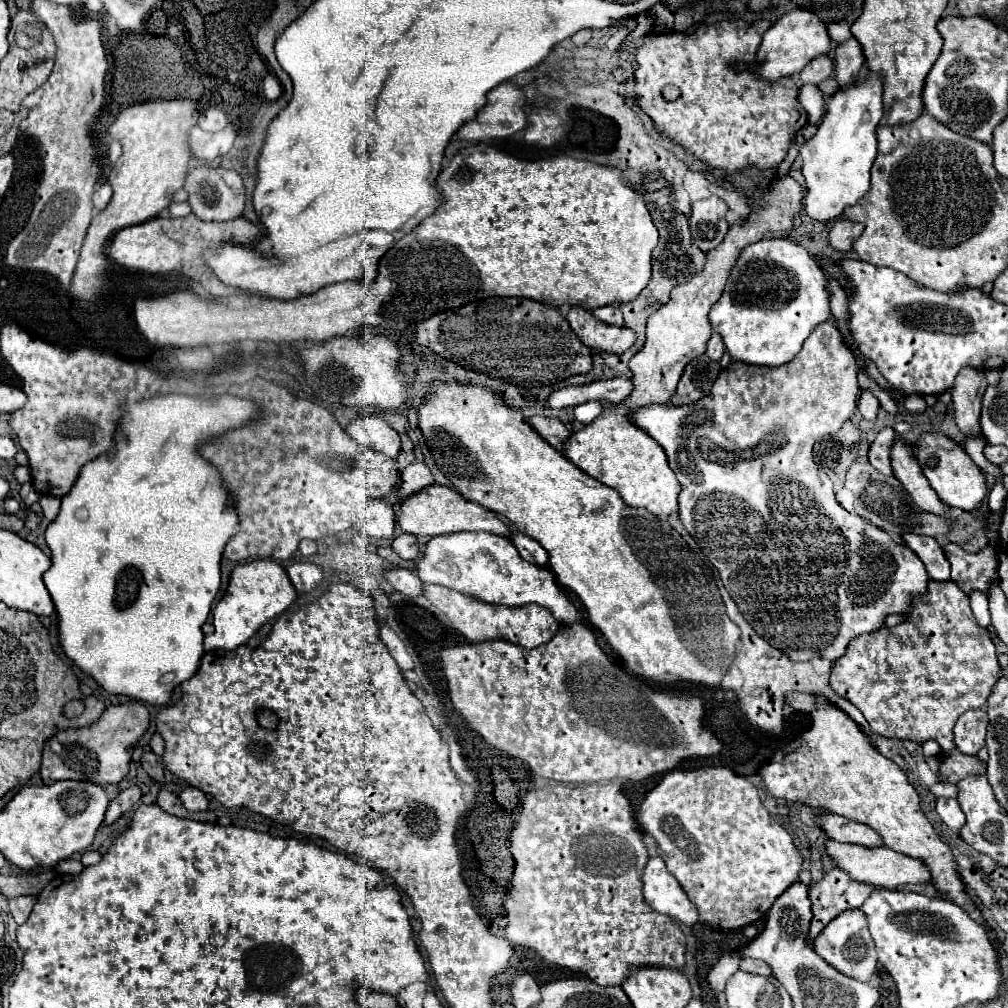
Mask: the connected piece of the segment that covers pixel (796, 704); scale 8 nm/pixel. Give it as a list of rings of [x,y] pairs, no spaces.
[[[790,693],[786,697],[786,703],[802,713],[812,713],[816,709],[816,699],[808,693]]]

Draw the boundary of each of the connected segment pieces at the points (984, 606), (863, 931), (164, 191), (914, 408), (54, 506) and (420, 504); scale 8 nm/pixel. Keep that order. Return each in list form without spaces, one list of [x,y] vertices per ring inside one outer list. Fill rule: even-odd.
[[[972,591],[970,595],[970,607],[974,611],[976,621],[980,621],[982,627],[990,627],[990,613],[988,613],[988,599],[980,591]]]
[[[850,909],[840,913],[836,919],[832,919],[822,933],[814,939],[814,951],[828,961],[828,965],[832,965],[834,969],[838,969],[840,973],[844,973],[846,977],[870,983],[872,975],[876,973],[876,965],[878,965],[878,957],[876,957],[876,949],[874,949],[874,941],[868,933],[866,927],[866,919],[864,913],[860,909]]]
[[[156,99],[134,103],[126,107],[114,125],[110,127],[110,137],[122,143],[122,155],[110,171],[108,183],[114,189],[110,205],[100,211],[86,233],[80,261],[76,265],[70,293],[78,299],[100,299],[106,287],[108,259],[104,255],[104,243],[108,235],[118,229],[144,223],[156,217],[162,209],[170,205],[170,197],[184,185],[184,177],[190,165],[188,149],[188,129],[198,123],[200,109],[192,99]]]
[[[910,395],[910,397],[906,397],[904,407],[906,407],[910,413],[922,413],[922,411],[926,409],[926,403],[924,403],[924,399],[922,399],[920,395]]]
[[[42,495],[38,503],[40,503],[42,511],[44,511],[44,517],[46,517],[48,521],[52,521],[52,519],[56,517],[58,509],[60,509],[60,499],[58,499],[58,497],[50,497],[50,495]]]
[[[430,485],[430,487],[422,489],[420,493],[402,501],[396,507],[396,519],[398,519],[398,525],[402,527],[402,531],[412,533],[416,537],[438,537],[438,535],[456,533],[456,531],[488,531],[494,535],[510,537],[508,525],[504,525],[492,511],[488,511],[486,507],[482,507],[478,503],[464,499],[454,489],[442,487],[442,485]]]

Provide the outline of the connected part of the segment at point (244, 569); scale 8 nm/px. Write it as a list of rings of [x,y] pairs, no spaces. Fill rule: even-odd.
[[[256,559],[244,565],[234,567],[230,575],[230,585],[228,585],[228,595],[224,595],[218,605],[214,607],[214,627],[216,631],[212,635],[204,637],[204,649],[214,651],[214,649],[236,649],[238,645],[246,643],[262,623],[268,619],[276,617],[282,613],[294,599],[296,599],[296,589],[288,579],[286,569],[270,559]]]

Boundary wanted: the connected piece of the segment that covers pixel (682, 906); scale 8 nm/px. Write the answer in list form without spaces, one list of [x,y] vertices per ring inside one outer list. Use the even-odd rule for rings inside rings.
[[[652,857],[642,875],[642,891],[646,903],[676,921],[686,925],[694,925],[698,919],[696,907],[690,903],[674,875],[666,869],[666,863],[660,857]]]

